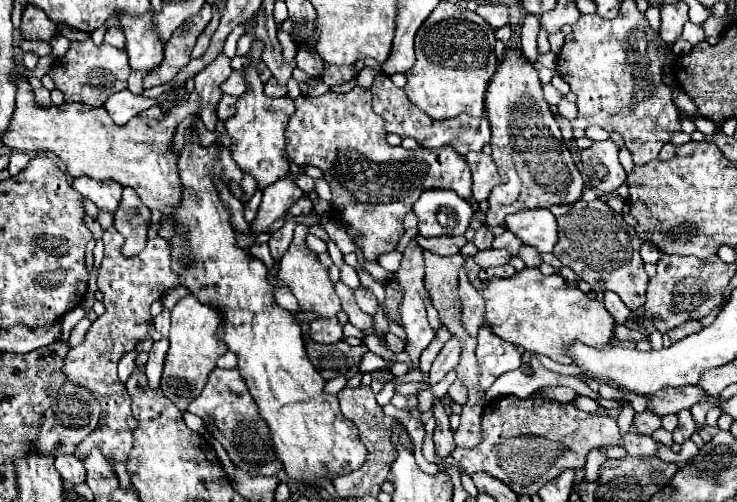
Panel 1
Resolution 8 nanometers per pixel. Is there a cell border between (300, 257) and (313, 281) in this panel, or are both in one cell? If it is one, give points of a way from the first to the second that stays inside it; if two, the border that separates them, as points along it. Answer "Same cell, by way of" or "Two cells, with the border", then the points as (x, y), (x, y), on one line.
Same cell, by way of (305, 270)

